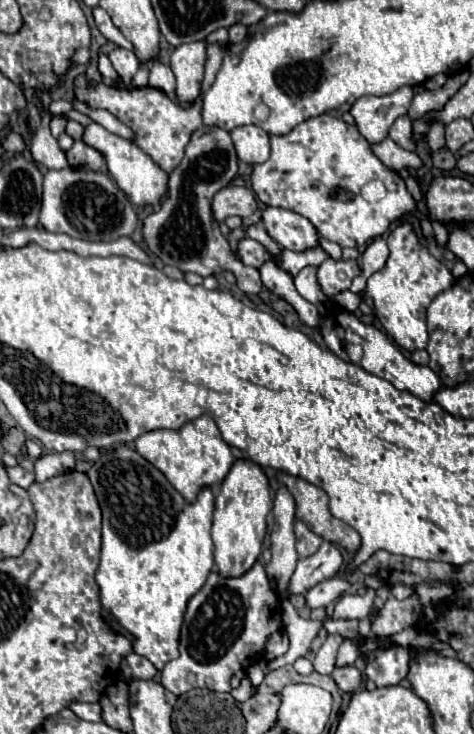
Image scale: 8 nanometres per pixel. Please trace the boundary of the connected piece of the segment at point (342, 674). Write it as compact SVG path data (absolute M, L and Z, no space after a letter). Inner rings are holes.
M343 666L343 668L335 668L331 672L331 678L335 680L335 684L343 690L343 692L353 692L361 686L363 678L361 672L355 666Z

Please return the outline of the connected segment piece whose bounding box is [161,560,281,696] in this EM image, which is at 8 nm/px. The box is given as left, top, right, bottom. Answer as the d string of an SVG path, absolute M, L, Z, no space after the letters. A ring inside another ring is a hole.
M259 560L237 578L211 570L201 592L189 598L179 638L181 656L163 668L161 684L175 696L193 688L231 692L231 676L255 664L267 638L277 630L281 630L281 598L273 592Z

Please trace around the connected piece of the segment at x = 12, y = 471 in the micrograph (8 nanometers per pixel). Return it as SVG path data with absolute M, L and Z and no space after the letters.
M19 464L13 466L13 468L7 468L7 474L9 474L9 480L11 480L13 484L17 484L17 486L21 486L21 488L25 488L25 490L35 482L35 476L33 476L31 472L23 470Z

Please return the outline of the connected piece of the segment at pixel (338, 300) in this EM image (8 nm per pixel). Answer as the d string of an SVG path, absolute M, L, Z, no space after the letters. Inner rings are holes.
M351 290L339 292L339 294L337 294L337 296L333 296L331 300L333 300L341 310L347 310L347 312L355 312L355 310L359 308L359 304L361 304L359 294L353 294Z

